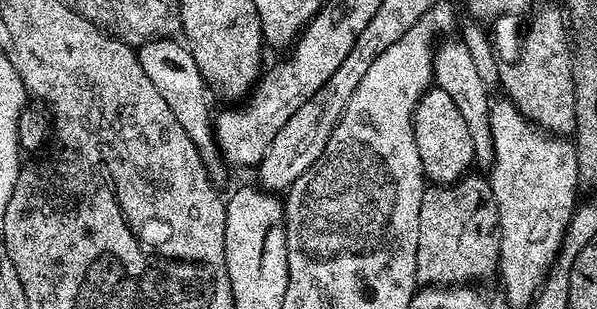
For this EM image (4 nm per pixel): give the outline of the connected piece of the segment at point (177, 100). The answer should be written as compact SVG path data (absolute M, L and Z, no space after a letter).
M165 37L139 44L140 64L146 77L150 77L150 81L154 84L154 89L158 89L166 105L170 105L170 113L178 117L178 125L186 129L186 137L194 141L194 145L200 151L208 176L212 178L213 183L220 185L223 184L226 164L216 145L213 116L211 114L208 116L209 96L206 94L206 84L200 75L198 65L194 65L194 57L189 53L187 46L180 41L175 43L174 40L175 38Z

